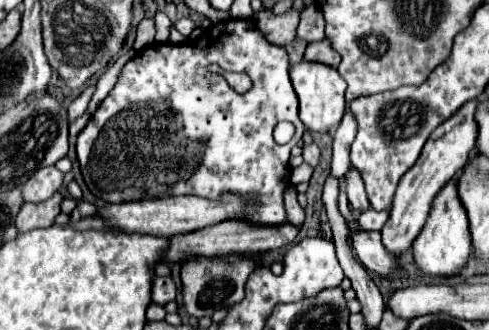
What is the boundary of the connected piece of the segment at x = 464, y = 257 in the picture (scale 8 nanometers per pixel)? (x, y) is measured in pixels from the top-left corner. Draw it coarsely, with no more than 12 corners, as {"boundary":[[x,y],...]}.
{"boundary":[[455,179],[413,243],[427,277],[457,277],[471,255]]}

